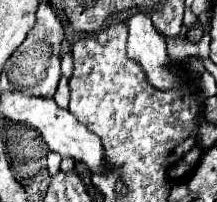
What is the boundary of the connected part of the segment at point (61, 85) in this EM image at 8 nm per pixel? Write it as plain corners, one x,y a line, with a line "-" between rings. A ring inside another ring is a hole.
61,75
61,81
58,83
57,91
54,95
54,100
56,103
64,109
68,109
69,106
69,85
68,85
68,79

